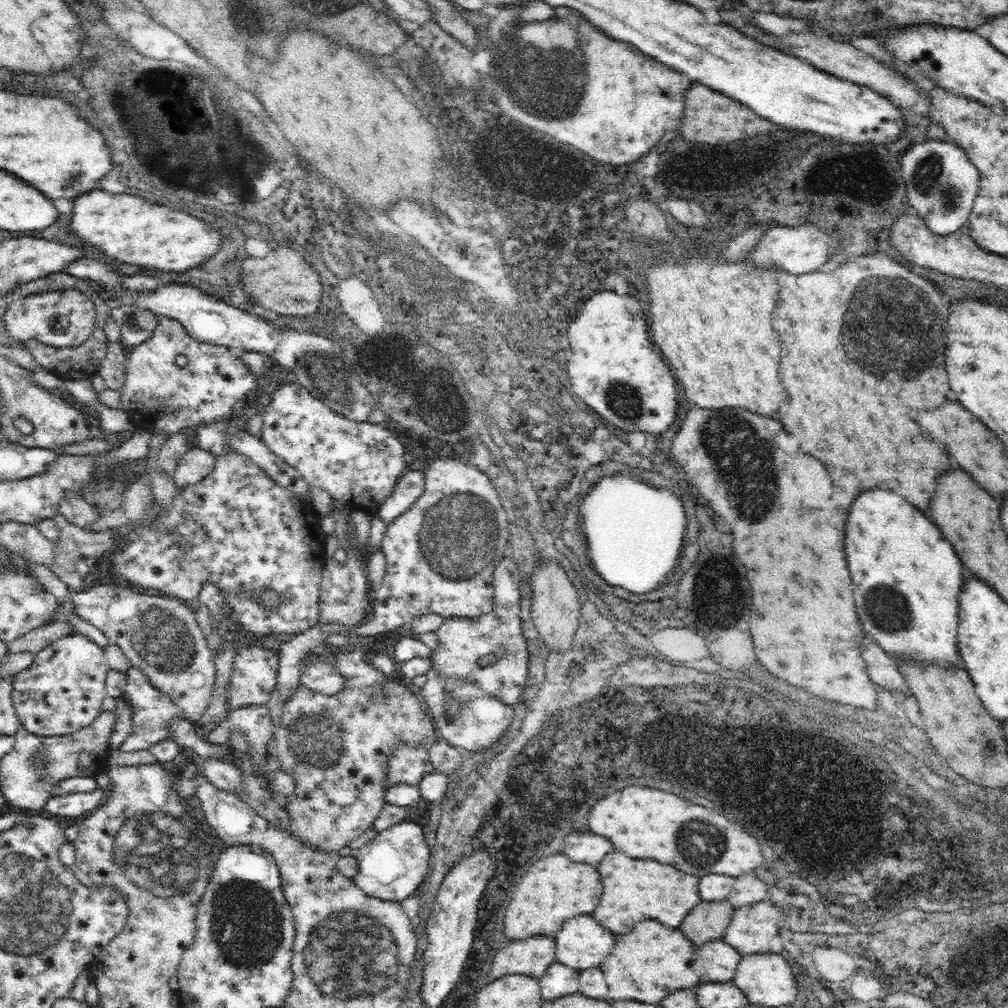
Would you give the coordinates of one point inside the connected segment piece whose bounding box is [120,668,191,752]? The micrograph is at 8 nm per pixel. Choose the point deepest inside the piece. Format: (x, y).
(154, 714)

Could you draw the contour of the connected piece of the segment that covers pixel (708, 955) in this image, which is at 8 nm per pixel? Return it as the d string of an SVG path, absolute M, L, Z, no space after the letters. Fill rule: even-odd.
M714 940L698 947L692 966L698 972L700 982L725 983L732 980L742 957L724 941Z

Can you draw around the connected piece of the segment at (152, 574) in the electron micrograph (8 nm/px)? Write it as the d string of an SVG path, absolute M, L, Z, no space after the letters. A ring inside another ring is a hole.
M224 451L219 452L218 454L213 455L214 464L211 468L211 471L208 472L204 478L200 479L200 482L184 488L176 495L176 502L174 502L174 508L168 512L168 514L162 514L159 512L159 508L156 506L156 530L146 530L145 528L136 528L134 531L130 531L130 534L134 534L128 538L128 548L122 550L122 552L116 552L114 555L113 564L117 571L122 574L126 580L134 582L146 589L157 589L162 594L167 596L174 596L180 600L194 600L198 596L198 591L202 588L203 583L214 584L222 592L224 592L225 602L227 607L233 611L235 618L240 620L240 623L244 625L244 628L253 632L255 635L271 635L274 634L295 634L306 631L310 627L314 627L319 623L319 612L317 609L317 602L319 597L319 592L321 589L321 580L323 579L323 572L326 566L327 558L325 557L324 546L326 546L326 541L329 540L329 537L326 533L322 531L322 526L320 525L321 518L318 514L315 513L312 503L308 499L301 498L300 495L296 495L296 491L292 491L292 488L288 488L284 485L281 485L270 476L266 470L260 467L259 464L256 464L248 456L234 452L234 451ZM180 560L188 562L186 566L188 568L188 578L186 575L182 574L184 570L180 569ZM260 587L272 587L282 593L284 593L284 602L283 608L276 610L272 613L270 610L266 610L258 604L254 604L249 600L243 598L243 596L248 592L248 590L257 589Z

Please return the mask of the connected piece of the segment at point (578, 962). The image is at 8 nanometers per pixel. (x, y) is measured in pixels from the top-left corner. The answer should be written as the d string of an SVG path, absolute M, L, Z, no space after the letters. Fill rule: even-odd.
M591 914L566 920L553 939L555 942L555 962L579 972L587 971L590 968L600 969L604 958L610 956L610 952L614 948L612 934L608 930L604 930Z

